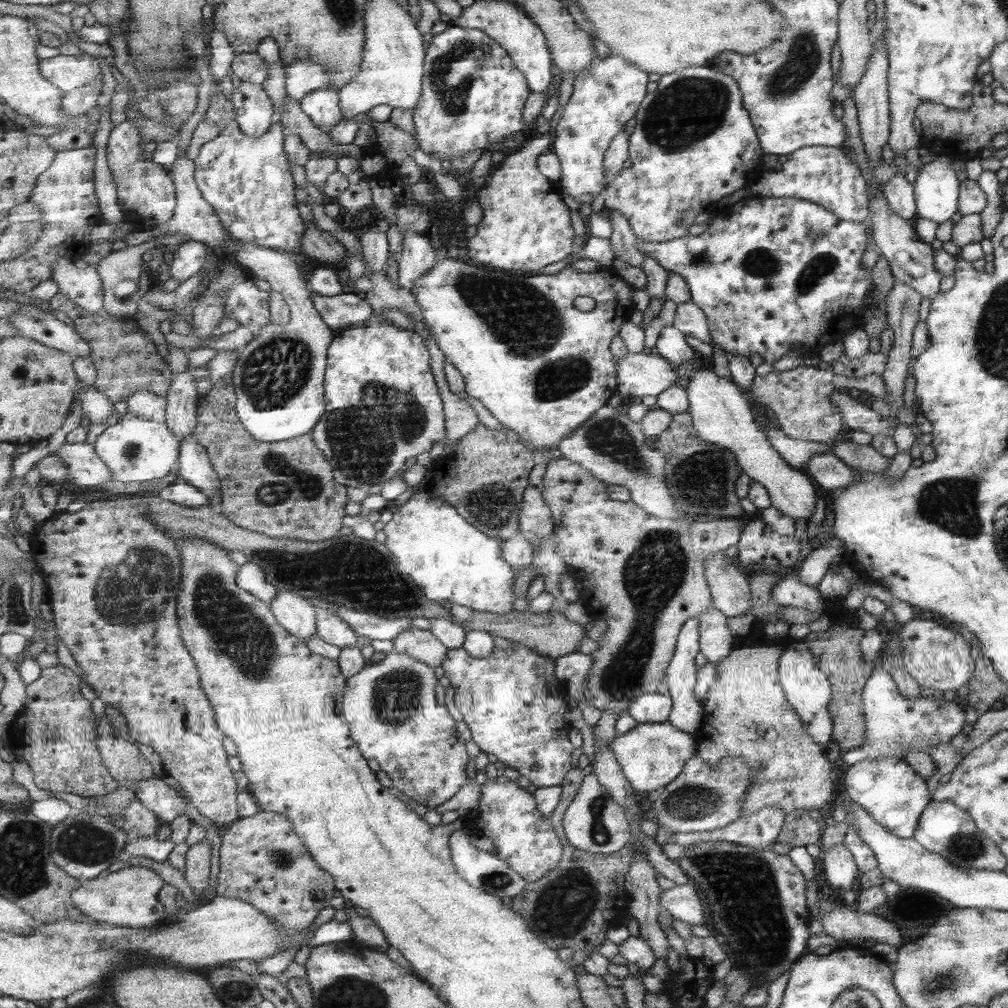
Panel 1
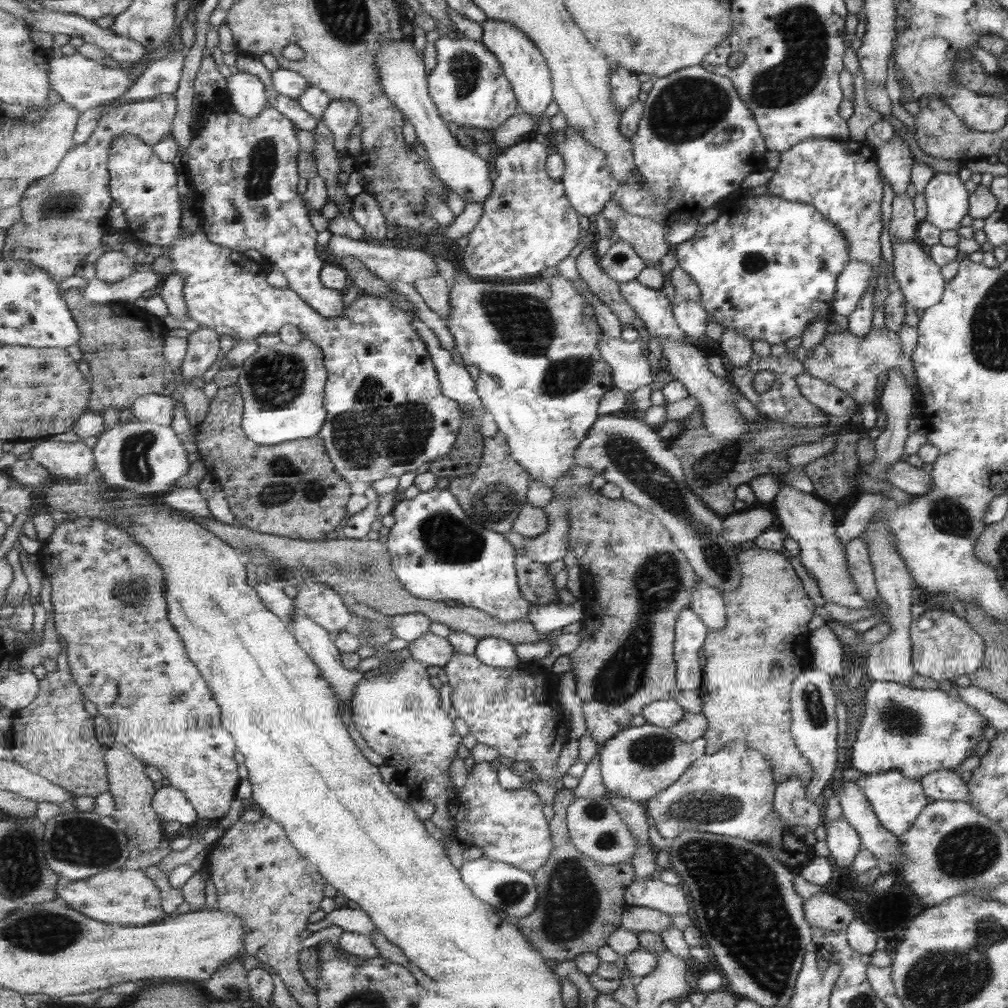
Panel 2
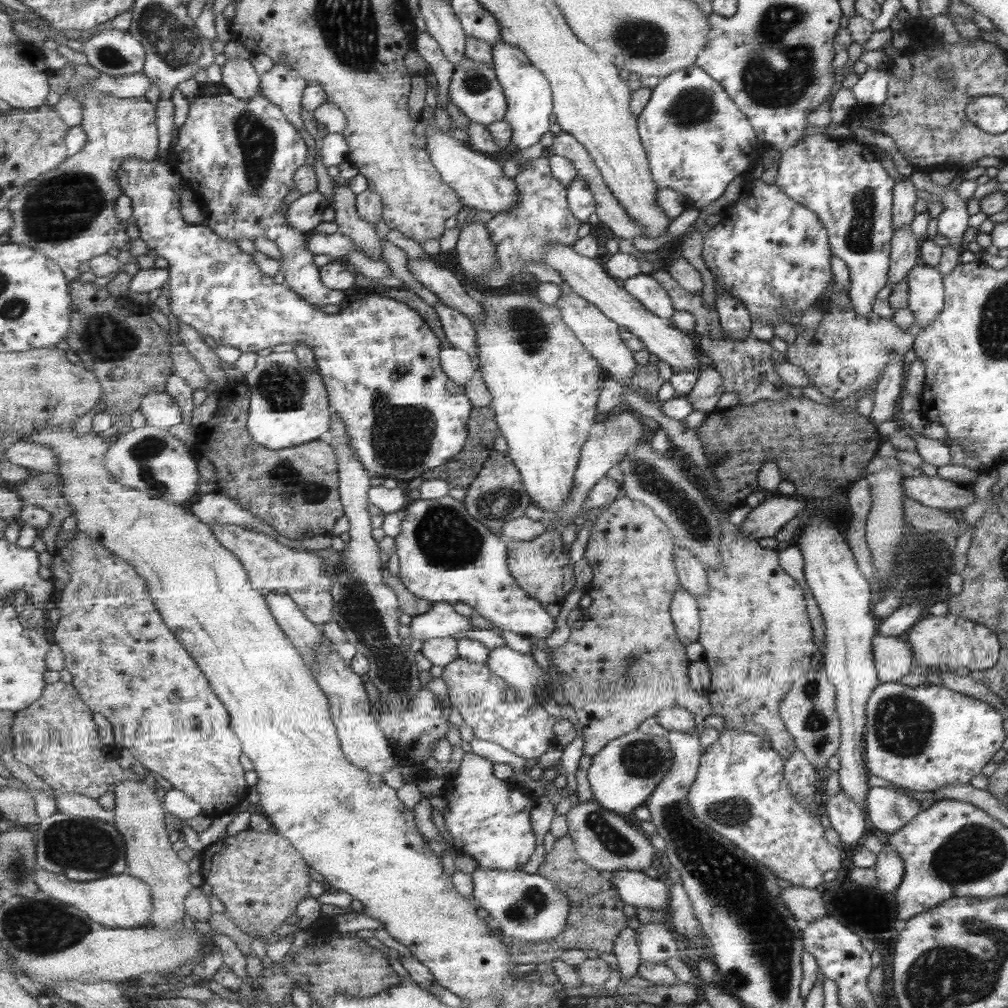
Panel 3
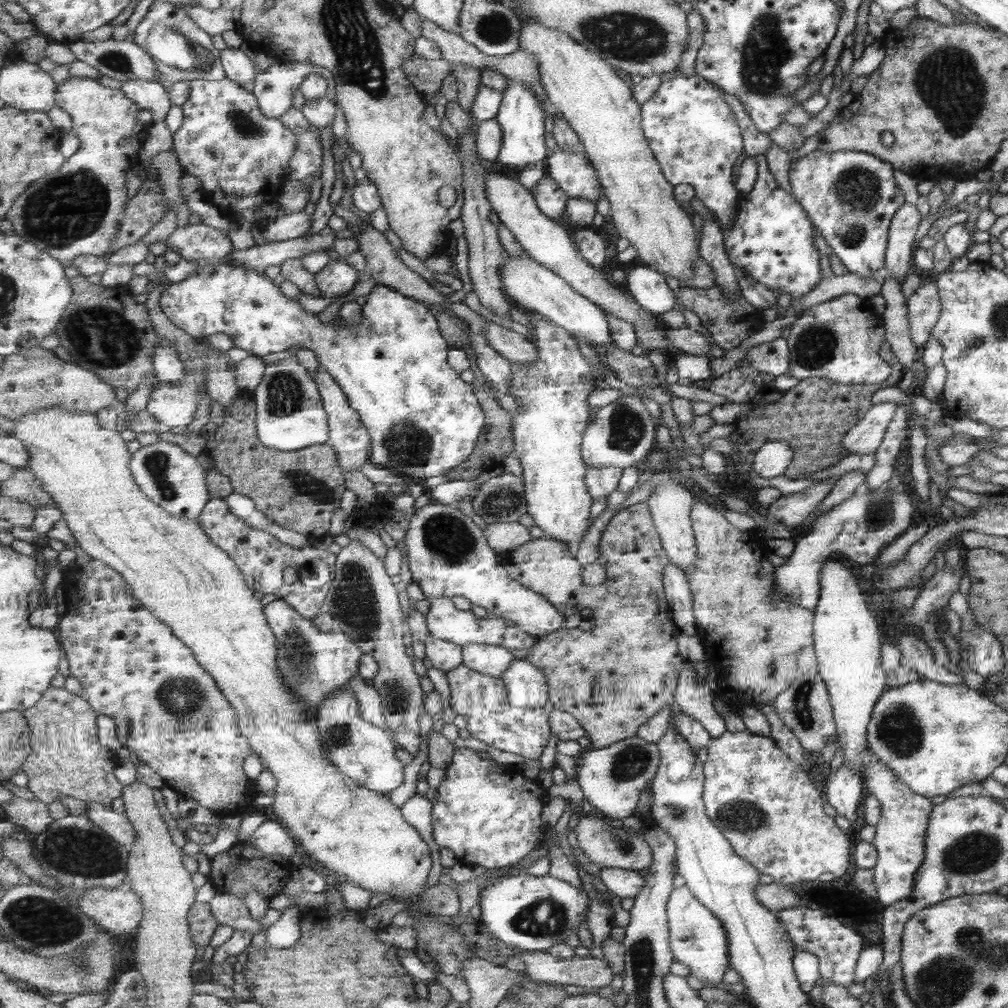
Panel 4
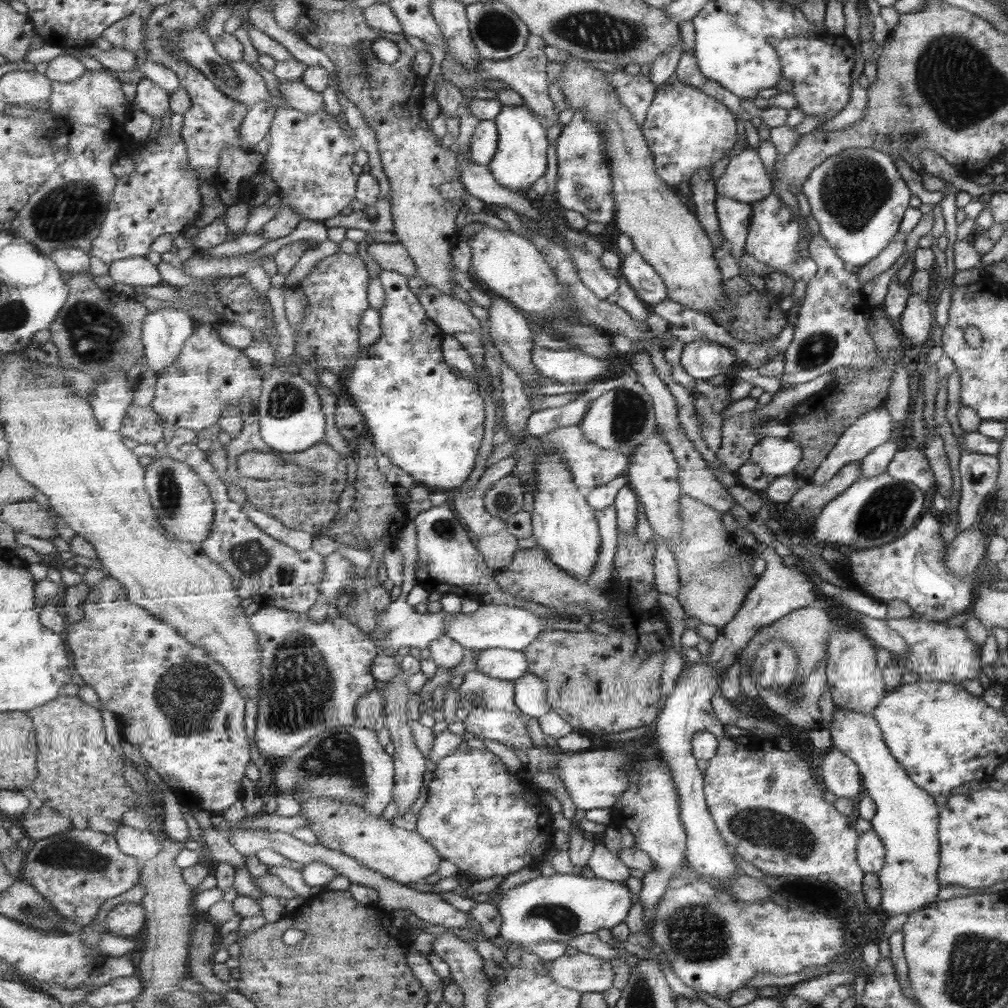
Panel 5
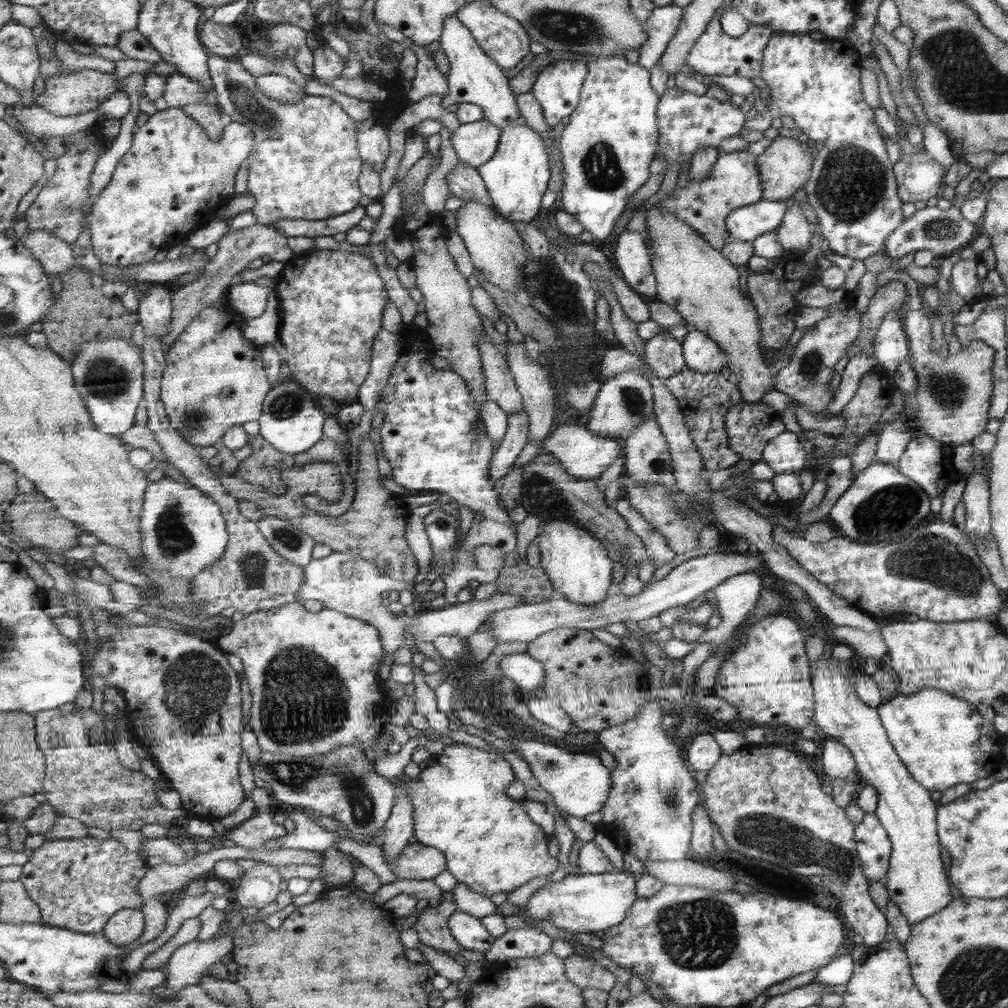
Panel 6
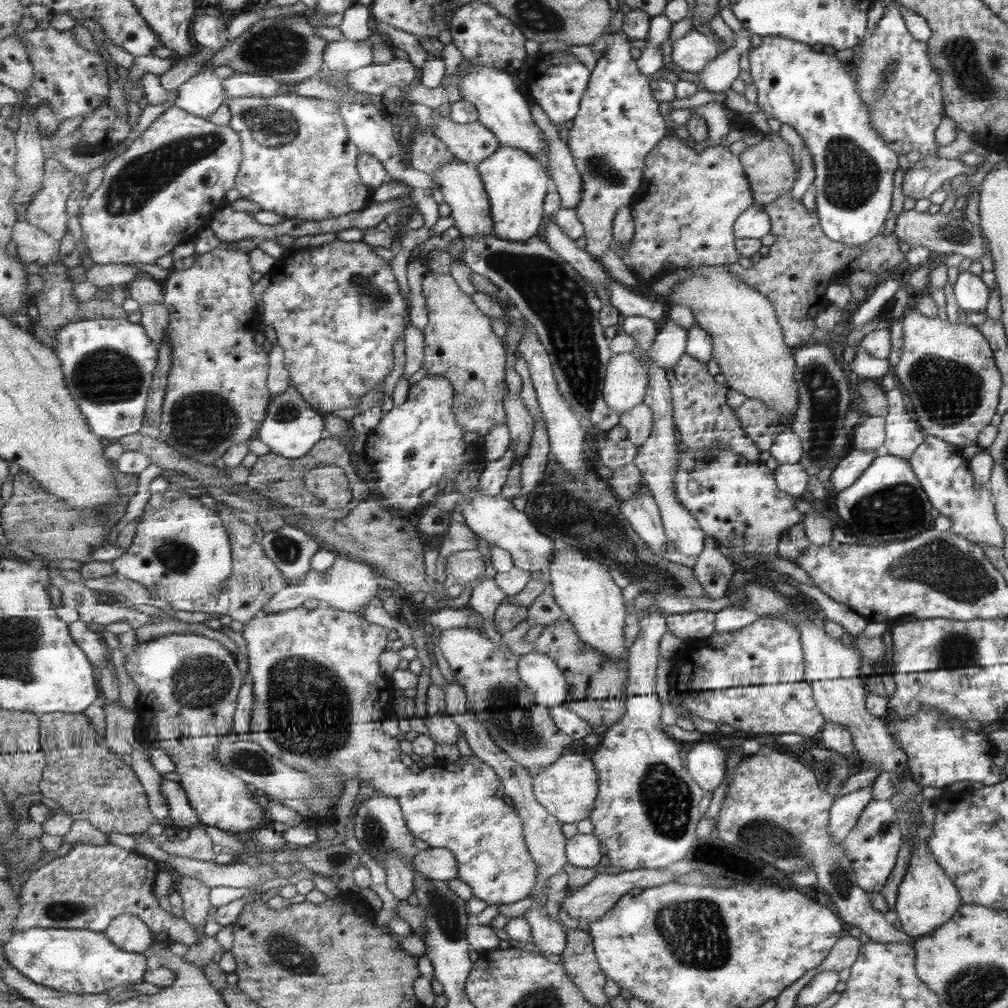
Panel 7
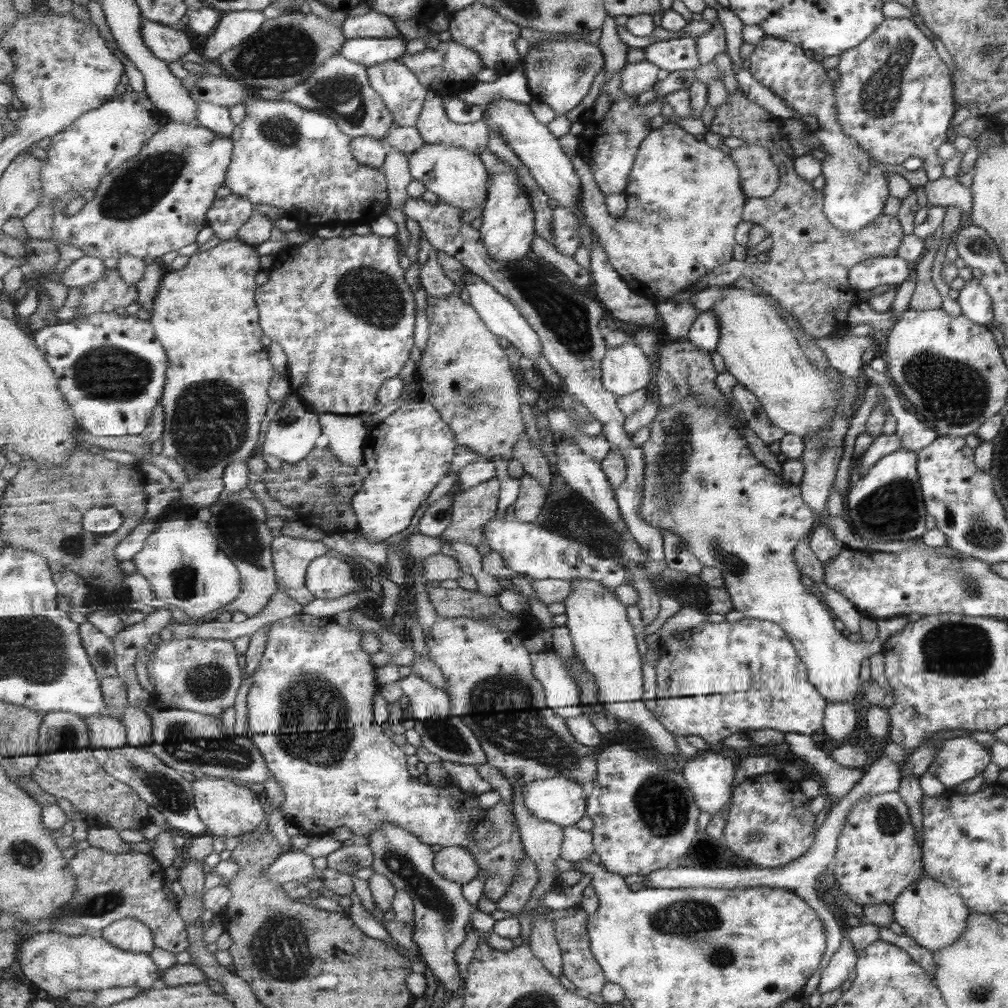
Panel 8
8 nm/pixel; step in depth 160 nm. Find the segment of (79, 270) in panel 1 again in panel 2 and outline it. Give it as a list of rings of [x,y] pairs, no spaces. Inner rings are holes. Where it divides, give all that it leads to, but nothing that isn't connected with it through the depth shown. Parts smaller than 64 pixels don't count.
[[[135,271],[131,276],[115,283],[105,282],[95,276],[82,288],[82,293],[85,294],[87,300],[93,303],[131,304],[143,298],[147,290],[161,286],[159,282],[163,278],[161,274],[154,271]]]

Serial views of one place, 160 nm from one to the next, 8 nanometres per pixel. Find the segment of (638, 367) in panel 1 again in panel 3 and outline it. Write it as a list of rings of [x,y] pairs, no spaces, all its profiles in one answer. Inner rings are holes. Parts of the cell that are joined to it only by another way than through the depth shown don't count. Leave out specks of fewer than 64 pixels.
[[[569,288],[562,289],[562,297],[558,304],[563,313],[563,322],[575,332],[575,336],[581,340],[582,344],[593,354],[593,357],[601,364],[605,372],[609,372],[615,381],[628,386],[639,364],[635,360],[635,352],[626,342],[623,341],[623,331],[618,323],[610,320],[607,315],[595,303],[589,302],[586,298],[570,291]]]

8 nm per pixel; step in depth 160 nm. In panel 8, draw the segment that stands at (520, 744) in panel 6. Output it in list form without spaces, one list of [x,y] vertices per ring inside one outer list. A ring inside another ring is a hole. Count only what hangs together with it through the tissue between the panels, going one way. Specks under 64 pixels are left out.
[[[559,775],[526,784],[525,806],[541,820],[555,822],[565,828],[575,827],[575,824],[588,813],[589,788],[585,788],[577,779],[567,775]]]

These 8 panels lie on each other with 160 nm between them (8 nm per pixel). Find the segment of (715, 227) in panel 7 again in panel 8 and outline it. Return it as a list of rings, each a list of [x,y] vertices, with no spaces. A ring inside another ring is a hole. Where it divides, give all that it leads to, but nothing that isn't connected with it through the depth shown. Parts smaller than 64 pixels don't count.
[[[666,123],[643,141],[631,171],[625,194],[629,208],[625,216],[615,218],[608,209],[606,196],[599,188],[588,162],[579,154],[571,156],[575,172],[582,182],[582,195],[578,204],[582,206],[585,222],[600,236],[609,260],[623,280],[636,292],[651,300],[669,301],[674,294],[688,290],[699,277],[717,265],[731,260],[735,224],[742,220],[745,195],[741,187],[741,175],[732,158],[713,150],[703,142],[697,142],[675,123]]]

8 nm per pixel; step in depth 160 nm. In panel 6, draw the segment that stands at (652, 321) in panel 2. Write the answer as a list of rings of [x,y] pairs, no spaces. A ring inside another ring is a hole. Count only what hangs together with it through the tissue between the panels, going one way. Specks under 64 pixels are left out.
[[[624,230],[616,242],[614,260],[622,277],[635,292],[644,298],[657,298],[658,280],[645,240],[637,232]]]

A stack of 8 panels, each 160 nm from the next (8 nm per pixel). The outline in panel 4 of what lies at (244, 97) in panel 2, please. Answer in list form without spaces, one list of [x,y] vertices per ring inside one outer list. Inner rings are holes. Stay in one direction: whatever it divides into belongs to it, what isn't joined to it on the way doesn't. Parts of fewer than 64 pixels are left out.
[[[226,47],[222,51],[222,64],[227,79],[234,80],[242,87],[253,89],[259,71],[255,68],[253,60],[243,50]]]

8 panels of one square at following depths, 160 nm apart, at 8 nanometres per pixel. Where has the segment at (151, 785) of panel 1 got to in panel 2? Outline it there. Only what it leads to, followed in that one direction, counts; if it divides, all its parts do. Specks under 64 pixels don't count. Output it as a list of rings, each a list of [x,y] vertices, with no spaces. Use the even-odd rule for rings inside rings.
[[[172,784],[162,786],[157,790],[154,808],[163,822],[178,821],[181,825],[189,825],[200,821],[199,814],[185,797],[185,793]]]

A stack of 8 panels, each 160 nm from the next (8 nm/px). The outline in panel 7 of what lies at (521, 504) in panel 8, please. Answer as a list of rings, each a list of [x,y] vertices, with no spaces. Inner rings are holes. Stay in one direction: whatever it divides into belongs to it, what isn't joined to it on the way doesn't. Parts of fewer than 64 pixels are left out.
[[[536,420],[533,440],[527,456],[521,459],[523,466],[523,497],[528,498],[536,486],[544,479],[545,470],[551,458],[551,439],[544,420]]]

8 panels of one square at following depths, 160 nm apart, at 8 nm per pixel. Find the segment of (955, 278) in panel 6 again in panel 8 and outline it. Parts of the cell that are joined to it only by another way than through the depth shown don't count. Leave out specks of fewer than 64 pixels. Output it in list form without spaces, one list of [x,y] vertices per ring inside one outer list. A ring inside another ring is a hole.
[[[973,277],[964,281],[961,289],[958,290],[956,298],[961,310],[961,315],[970,319],[971,322],[979,323],[985,327],[987,322],[991,321],[992,302],[983,286]]]

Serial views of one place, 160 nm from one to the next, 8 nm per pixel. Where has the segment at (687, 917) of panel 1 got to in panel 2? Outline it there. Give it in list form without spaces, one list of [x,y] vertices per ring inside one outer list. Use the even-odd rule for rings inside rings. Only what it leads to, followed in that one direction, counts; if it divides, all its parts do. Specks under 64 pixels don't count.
[[[661,880],[637,881],[627,889],[629,906],[646,906],[668,915],[689,914],[689,902],[679,885],[670,886]]]

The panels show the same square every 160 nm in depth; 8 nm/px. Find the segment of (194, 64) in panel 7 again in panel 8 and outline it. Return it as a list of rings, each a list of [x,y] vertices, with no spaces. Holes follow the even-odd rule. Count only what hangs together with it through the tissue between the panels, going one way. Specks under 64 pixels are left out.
[[[244,10],[222,14],[221,22],[206,42],[203,56],[216,62],[221,54],[225,54],[234,46],[241,44],[259,30],[266,21],[262,11]]]

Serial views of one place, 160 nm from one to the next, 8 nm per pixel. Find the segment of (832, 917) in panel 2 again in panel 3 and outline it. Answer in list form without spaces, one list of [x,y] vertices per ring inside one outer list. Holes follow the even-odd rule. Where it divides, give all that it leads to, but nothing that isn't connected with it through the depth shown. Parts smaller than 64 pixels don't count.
[[[790,886],[784,888],[780,892],[780,898],[782,899],[783,904],[791,911],[791,914],[794,915],[797,920],[813,922],[824,916],[833,915],[827,914],[827,908],[825,908],[825,904],[823,904],[823,900],[821,900],[821,896],[819,896],[817,890],[805,890],[803,887]]]

